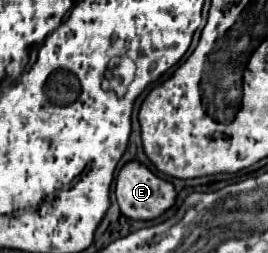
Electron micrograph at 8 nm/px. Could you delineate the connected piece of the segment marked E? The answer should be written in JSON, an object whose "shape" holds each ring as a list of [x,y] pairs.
{"shape":[[[138,160],[126,162],[116,178],[116,200],[124,216],[154,220],[174,204],[176,190]]]}

